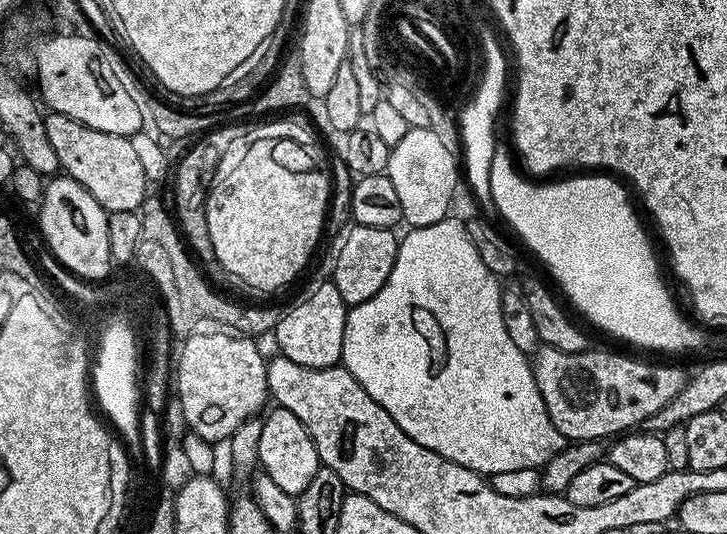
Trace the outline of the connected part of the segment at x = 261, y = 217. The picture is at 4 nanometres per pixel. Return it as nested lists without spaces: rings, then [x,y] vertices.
[[[276,118],[273,124],[260,124],[249,127],[244,139],[236,145],[235,149],[226,154],[216,167],[216,173],[212,179],[212,185],[206,198],[206,222],[210,225],[210,238],[214,241],[214,254],[218,262],[237,281],[240,280],[248,288],[257,288],[260,292],[272,292],[275,288],[284,288],[304,267],[320,240],[320,231],[324,228],[324,211],[328,208],[328,164],[324,161],[324,152],[316,141],[316,136],[304,124],[296,120],[284,120],[288,118]]]

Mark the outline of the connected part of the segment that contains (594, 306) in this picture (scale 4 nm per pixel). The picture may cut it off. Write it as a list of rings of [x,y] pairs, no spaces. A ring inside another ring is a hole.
[[[497,150],[490,166],[490,190],[496,203],[496,212],[504,215],[505,222],[552,271],[552,276],[560,283],[561,290],[572,299],[573,306],[590,323],[597,324],[602,331],[609,332],[620,340],[629,340],[630,343],[641,344],[644,348],[680,352],[683,348],[698,347],[704,336],[691,328],[675,308],[672,296],[660,277],[660,268],[652,257],[652,244],[648,241],[627,194],[624,193],[625,185],[608,174],[584,175],[588,176],[560,180],[557,184],[531,184],[516,173],[511,158],[504,150]]]

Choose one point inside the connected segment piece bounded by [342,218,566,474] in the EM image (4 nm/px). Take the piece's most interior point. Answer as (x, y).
(431, 348)

